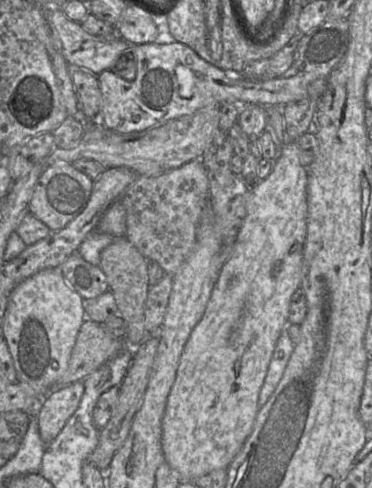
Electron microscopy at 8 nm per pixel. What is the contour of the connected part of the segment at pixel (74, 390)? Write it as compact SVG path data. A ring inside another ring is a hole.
M76 381L55 388L44 398L38 412L38 425L41 440L46 446L58 436L74 414L83 393L83 381Z

